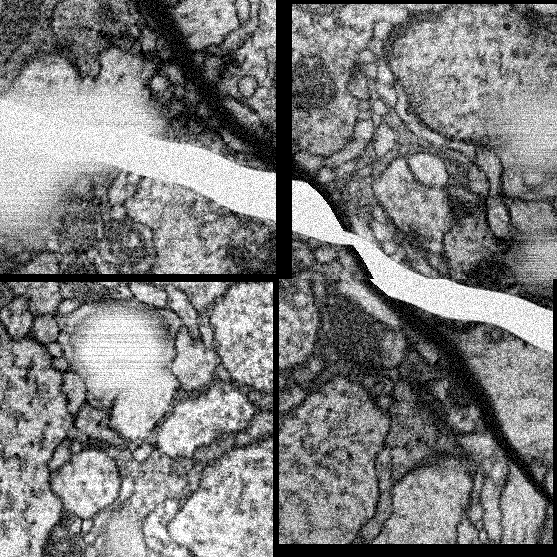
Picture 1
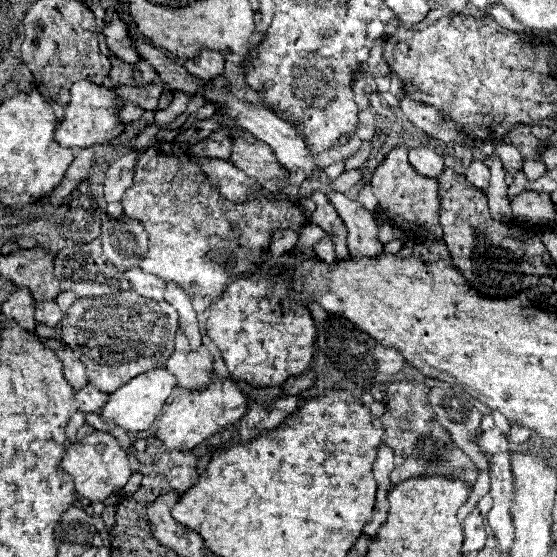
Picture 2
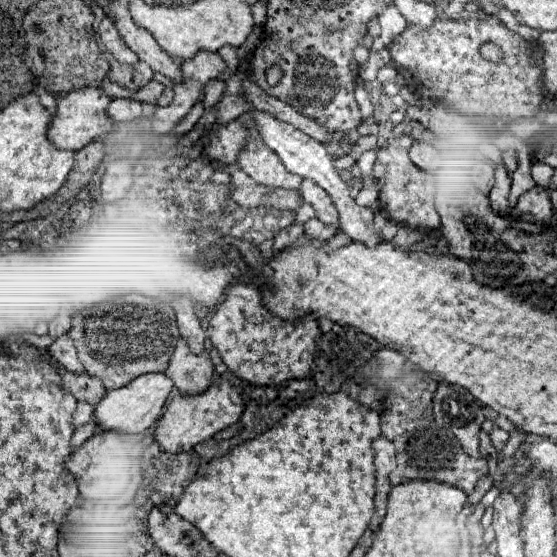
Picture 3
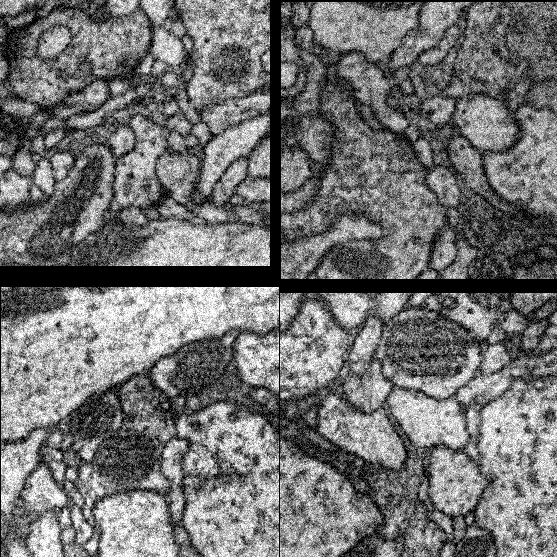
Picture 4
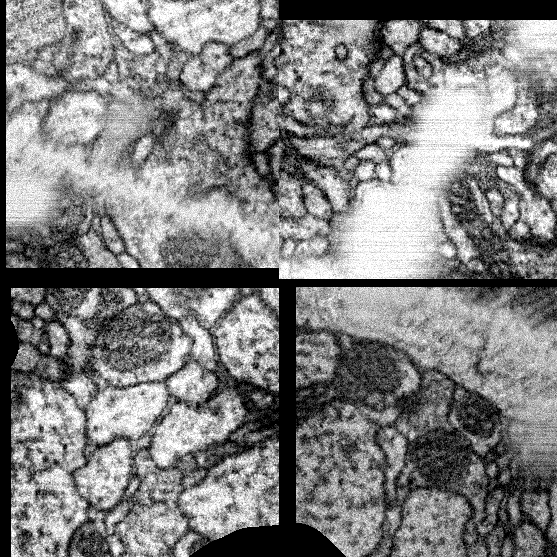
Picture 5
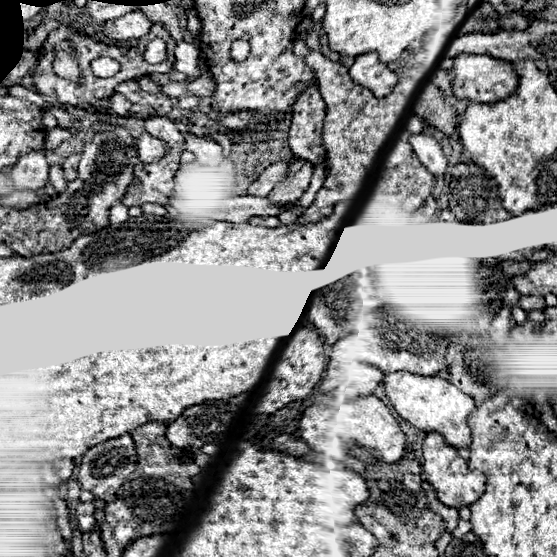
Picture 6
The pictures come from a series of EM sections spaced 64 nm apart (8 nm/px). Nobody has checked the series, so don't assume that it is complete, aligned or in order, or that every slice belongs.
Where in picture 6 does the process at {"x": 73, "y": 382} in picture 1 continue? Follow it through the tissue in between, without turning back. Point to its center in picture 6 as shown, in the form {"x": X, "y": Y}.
{"x": 499, "y": 331}

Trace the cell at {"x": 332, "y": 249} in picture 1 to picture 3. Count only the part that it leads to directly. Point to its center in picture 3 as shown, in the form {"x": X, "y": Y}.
{"x": 313, "y": 229}

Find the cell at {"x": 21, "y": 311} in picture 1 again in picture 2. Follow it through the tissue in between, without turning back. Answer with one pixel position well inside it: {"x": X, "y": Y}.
{"x": 19, "y": 307}

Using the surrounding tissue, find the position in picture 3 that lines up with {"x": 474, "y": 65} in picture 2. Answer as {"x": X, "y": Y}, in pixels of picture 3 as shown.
{"x": 474, "y": 65}

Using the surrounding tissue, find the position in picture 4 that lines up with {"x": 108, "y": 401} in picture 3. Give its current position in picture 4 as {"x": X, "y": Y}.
{"x": 449, "y": 415}

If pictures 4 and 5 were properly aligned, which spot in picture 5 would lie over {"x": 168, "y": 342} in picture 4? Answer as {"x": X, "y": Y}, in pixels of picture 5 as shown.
{"x": 399, "y": 339}

